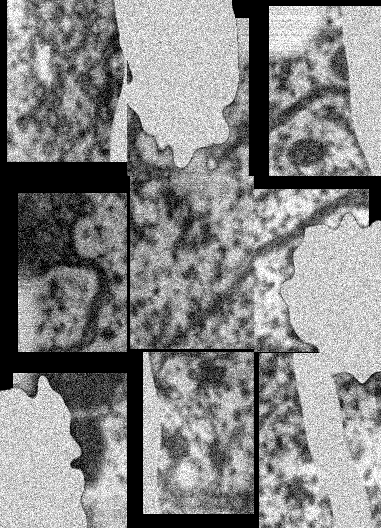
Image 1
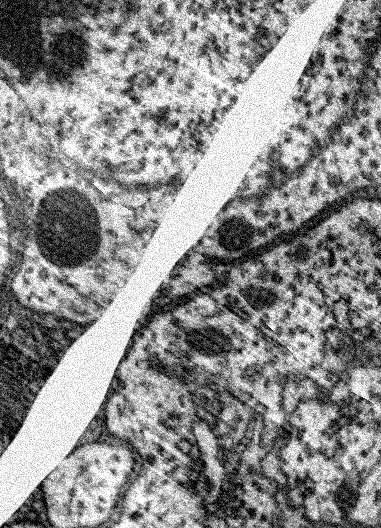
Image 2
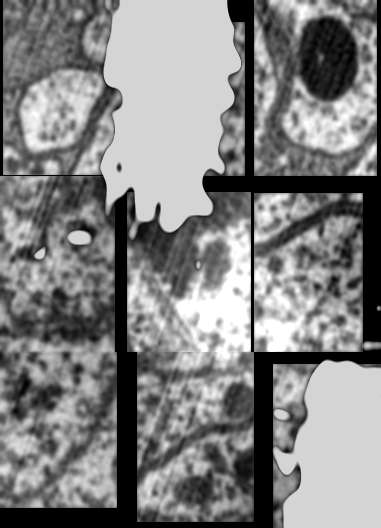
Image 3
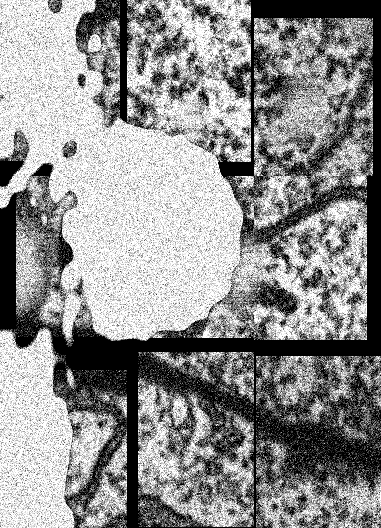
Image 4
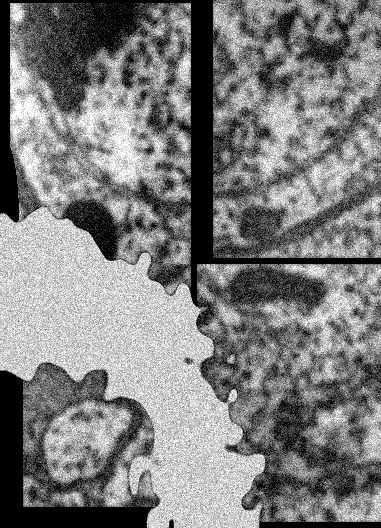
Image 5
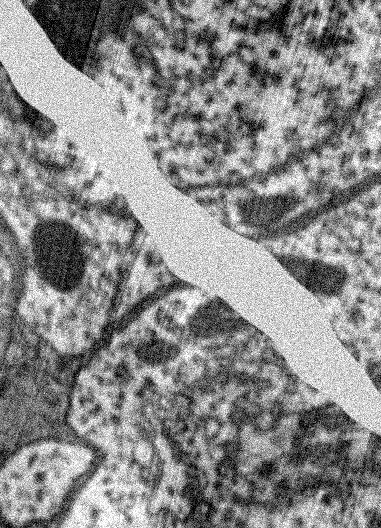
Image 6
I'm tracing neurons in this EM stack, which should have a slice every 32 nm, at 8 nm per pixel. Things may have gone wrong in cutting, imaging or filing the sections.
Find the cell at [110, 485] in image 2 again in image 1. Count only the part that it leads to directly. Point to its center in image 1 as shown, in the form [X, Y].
[55, 311]

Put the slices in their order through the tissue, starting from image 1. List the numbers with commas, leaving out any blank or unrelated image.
1, 2, 3, 4, 5, 6

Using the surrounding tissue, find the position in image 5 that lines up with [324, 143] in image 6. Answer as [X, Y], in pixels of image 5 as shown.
[325, 154]

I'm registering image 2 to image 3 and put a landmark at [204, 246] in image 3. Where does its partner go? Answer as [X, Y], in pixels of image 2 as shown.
[56, 35]

